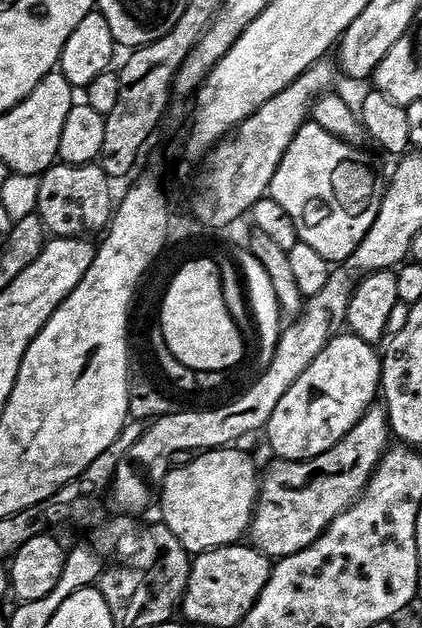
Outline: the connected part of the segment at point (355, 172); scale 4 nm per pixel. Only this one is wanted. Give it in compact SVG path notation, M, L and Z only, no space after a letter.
M306 122L298 134L294 134L290 146L286 146L286 154L282 154L282 162L278 162L278 170L274 170L274 178L270 178L267 190L267 195L272 196L286 214L290 214L296 227L297 241L318 250L318 254L329 262L347 260L378 214L382 192L379 187L376 189L376 172L356 148L359 147L355 143L330 134L330 130L322 130L322 126L315 122Z

